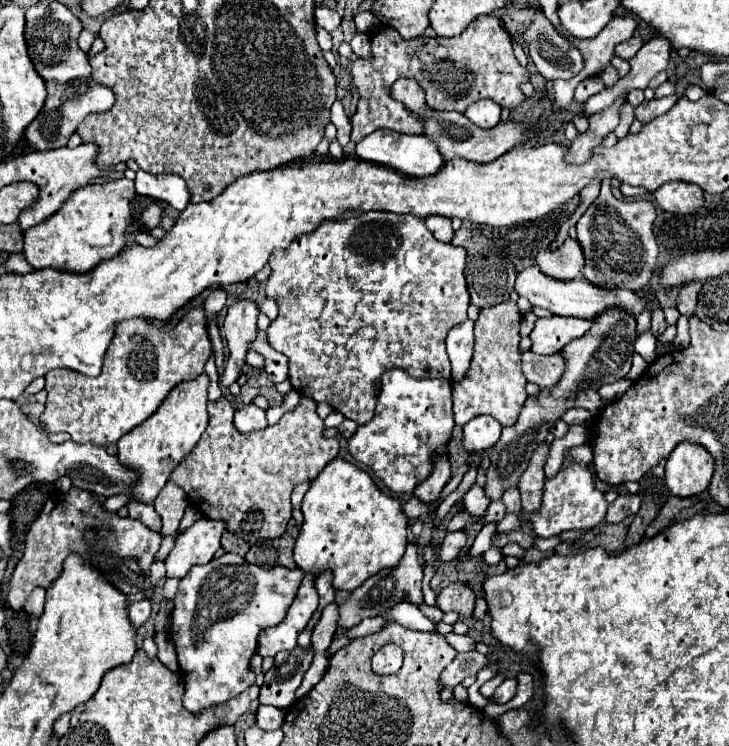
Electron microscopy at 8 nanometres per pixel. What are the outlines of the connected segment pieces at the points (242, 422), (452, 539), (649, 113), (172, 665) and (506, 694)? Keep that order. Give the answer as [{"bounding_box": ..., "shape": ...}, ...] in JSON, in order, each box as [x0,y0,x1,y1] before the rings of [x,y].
[{"bounding_box":[235,404,267,434],"shape":[[[249,404],[249,406],[239,408],[235,412],[235,426],[243,434],[251,434],[251,432],[257,432],[257,430],[263,430],[267,426],[265,410],[257,408],[255,404]]]},{"bounding_box":[439,532,465,562],"shape":[[[447,532],[447,536],[443,538],[443,542],[439,544],[439,560],[441,562],[449,562],[453,558],[457,558],[457,554],[461,552],[461,548],[465,546],[465,534],[459,532]]]},{"bounding_box":[635,96,677,124],"shape":[[[665,96],[665,98],[657,98],[653,102],[641,102],[637,108],[635,108],[635,118],[641,122],[641,124],[647,124],[649,120],[665,114],[673,104],[677,102],[677,96]]]},{"bounding_box":[153,632,179,672],"shape":[[[155,632],[153,636],[157,648],[159,648],[159,654],[157,658],[171,670],[171,672],[179,672],[179,664],[177,664],[177,654],[175,654],[175,648],[173,648],[173,642],[169,640],[169,636],[165,632]]]},{"bounding_box":[493,678,517,704],"shape":[[[507,678],[507,680],[495,690],[493,702],[505,704],[505,702],[509,702],[509,700],[515,696],[515,692],[517,692],[517,680],[515,680],[515,678]]]}]

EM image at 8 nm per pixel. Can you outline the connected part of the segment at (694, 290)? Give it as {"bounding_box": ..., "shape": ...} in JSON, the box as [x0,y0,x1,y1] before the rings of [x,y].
{"bounding_box":[677,282,701,316],"shape":[[[691,282],[687,286],[683,286],[679,290],[679,296],[677,296],[677,310],[683,314],[683,316],[693,316],[695,314],[695,308],[697,308],[697,294],[701,290],[701,282]]]}

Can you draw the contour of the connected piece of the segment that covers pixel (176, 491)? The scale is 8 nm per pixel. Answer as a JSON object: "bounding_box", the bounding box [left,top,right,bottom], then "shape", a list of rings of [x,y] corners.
{"bounding_box":[153,480,187,536],"shape":[[[171,480],[165,484],[165,488],[157,494],[155,502],[153,502],[157,514],[163,520],[163,528],[161,528],[161,536],[173,536],[179,532],[179,522],[185,514],[187,508],[187,496],[185,492],[181,492],[181,488],[177,488],[177,484],[173,484]]]}

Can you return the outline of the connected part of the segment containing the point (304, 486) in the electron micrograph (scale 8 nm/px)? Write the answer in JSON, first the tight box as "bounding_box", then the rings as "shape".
{"bounding_box":[291,482,311,508],"shape":[[[301,482],[301,484],[297,484],[297,486],[293,488],[293,494],[291,494],[291,504],[293,504],[293,508],[299,508],[299,506],[301,506],[303,496],[305,496],[305,492],[309,490],[309,484],[311,484],[311,482]]]}

